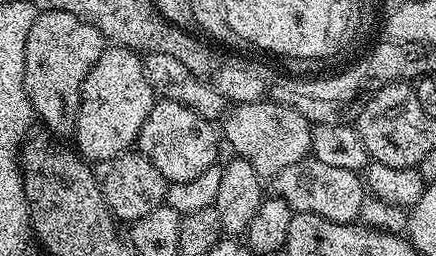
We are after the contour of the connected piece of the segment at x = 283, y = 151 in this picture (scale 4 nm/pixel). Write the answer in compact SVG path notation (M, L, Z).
M271 98L258 100L255 104L234 105L222 124L221 136L226 147L228 144L238 159L249 162L261 178L275 177L285 170L285 166L308 159L311 151L311 121L303 117L298 107L278 103Z

